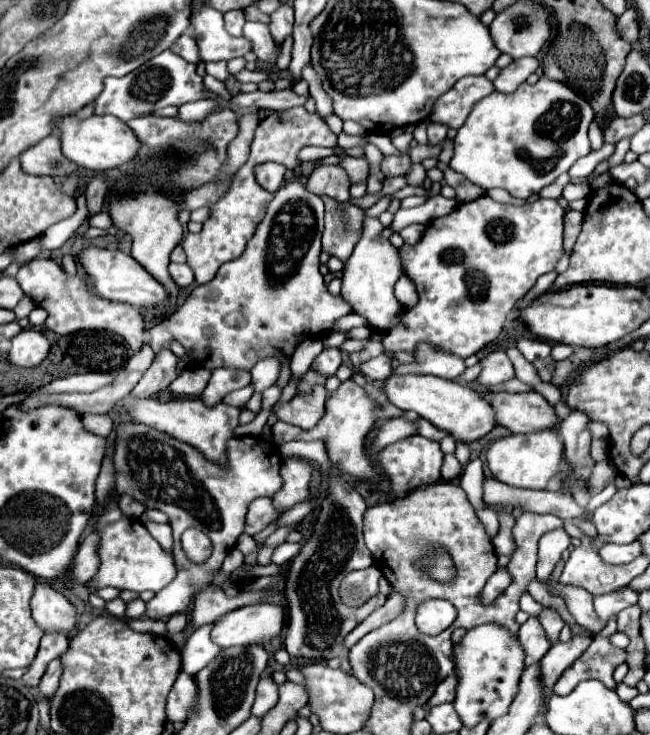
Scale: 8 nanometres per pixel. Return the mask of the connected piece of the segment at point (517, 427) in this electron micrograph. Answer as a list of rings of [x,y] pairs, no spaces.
[[[535,390],[509,394],[499,392],[491,400],[497,422],[513,434],[529,434],[541,430],[555,430],[559,416],[555,408]]]

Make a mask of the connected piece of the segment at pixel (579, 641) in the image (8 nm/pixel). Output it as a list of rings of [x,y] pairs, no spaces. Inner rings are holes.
[[[583,630],[581,634],[575,634],[569,642],[559,642],[555,644],[541,660],[541,672],[543,672],[543,684],[545,684],[545,694],[547,698],[553,692],[555,682],[559,680],[559,676],[563,674],[563,670],[567,670],[591,644],[591,636]]]

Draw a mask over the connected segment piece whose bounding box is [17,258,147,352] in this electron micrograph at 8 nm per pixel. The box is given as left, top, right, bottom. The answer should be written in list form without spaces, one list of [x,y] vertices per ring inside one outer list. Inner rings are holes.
[[[33,258],[25,262],[17,272],[17,284],[21,290],[33,298],[33,302],[47,310],[45,328],[49,332],[55,332],[57,336],[69,336],[81,330],[111,330],[113,334],[119,334],[125,338],[127,346],[134,352],[145,344],[145,320],[141,310],[133,308],[131,304],[105,300],[101,296],[89,294],[87,282],[75,274],[67,276],[65,270],[51,258]]]

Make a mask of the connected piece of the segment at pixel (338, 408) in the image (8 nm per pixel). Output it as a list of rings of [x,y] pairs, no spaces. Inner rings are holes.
[[[347,380],[339,390],[335,390],[327,404],[325,404],[325,416],[323,420],[311,428],[311,430],[303,430],[297,426],[291,426],[287,422],[277,420],[271,428],[271,438],[273,442],[289,442],[289,440],[325,440],[327,444],[327,454],[329,460],[345,474],[357,476],[357,478],[367,478],[367,480],[375,480],[377,474],[369,462],[369,458],[365,456],[365,436],[369,434],[369,430],[375,424],[375,410],[377,404],[375,400],[367,398],[365,390],[361,386],[357,386],[353,380]]]

